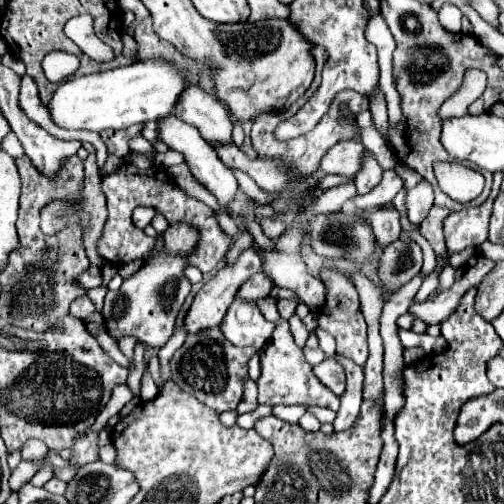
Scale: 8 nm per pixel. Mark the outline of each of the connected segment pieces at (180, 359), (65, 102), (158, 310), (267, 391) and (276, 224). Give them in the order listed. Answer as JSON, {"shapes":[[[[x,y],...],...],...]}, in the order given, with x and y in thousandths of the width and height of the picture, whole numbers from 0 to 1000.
{"shapes":[[[[437,649],[373,665],[365,685],[345,700],[337,716],[341,756],[433,819],[468,812],[480,792],[480,752],[492,748],[492,712],[504,700],[504,688],[464,688],[456,677],[448,677],[437,661]]],[[[274,121],[234,137],[135,157],[115,169],[91,212],[103,240],[127,256],[171,256],[190,264],[206,256],[250,256],[270,244],[313,240],[337,228],[365,181],[365,161],[365,145],[337,121]]],[[[345,442],[325,458],[321,470],[325,470],[321,498],[302,498],[298,514],[290,514],[290,522],[266,546],[250,550],[234,577],[214,577],[210,581],[210,597],[206,597],[206,609],[202,609],[202,629],[206,629],[210,661],[226,673],[258,665],[270,677],[282,677],[282,681],[290,681],[306,692],[317,692],[337,673],[337,665],[345,657],[349,625],[353,625],[369,585],[377,581],[377,558],[365,550],[365,534],[373,526],[369,510],[389,494],[389,482],[397,482],[397,462],[389,458],[389,450],[373,450],[373,442]]],[[[520,593],[512,601],[520,625],[532,637],[548,641],[548,669],[540,669],[540,681],[528,685],[528,692],[516,696],[516,748],[508,752],[512,764],[512,800],[524,804],[631,804],[631,808],[651,808],[659,815],[671,815],[675,808],[675,792],[667,784],[659,784],[659,776],[651,776],[651,768],[643,768],[627,744],[619,740],[619,728],[607,720],[599,692],[591,692],[591,685],[583,681],[575,653],[571,653],[571,637],[563,637],[548,613],[548,597],[536,593]]],[[[520,435],[516,446],[532,474],[552,474],[567,458],[567,442],[560,435]]]]}

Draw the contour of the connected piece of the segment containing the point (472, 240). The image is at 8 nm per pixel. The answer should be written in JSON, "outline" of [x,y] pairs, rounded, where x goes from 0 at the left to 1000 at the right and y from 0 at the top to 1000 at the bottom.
{"outline":[[[996,341],[978,345],[976,383],[952,411],[917,415],[893,423],[881,435],[881,474],[889,498],[917,498],[929,490],[948,490],[968,470],[968,438],[976,423],[976,403],[992,379]]]}

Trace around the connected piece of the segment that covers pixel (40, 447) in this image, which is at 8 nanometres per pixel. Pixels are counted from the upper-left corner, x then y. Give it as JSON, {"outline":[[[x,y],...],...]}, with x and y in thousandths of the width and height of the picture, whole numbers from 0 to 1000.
{"outline":[[[60,871],[48,879],[42,891],[44,913],[67,915],[77,919],[93,899],[95,889],[87,879],[73,871]]]}

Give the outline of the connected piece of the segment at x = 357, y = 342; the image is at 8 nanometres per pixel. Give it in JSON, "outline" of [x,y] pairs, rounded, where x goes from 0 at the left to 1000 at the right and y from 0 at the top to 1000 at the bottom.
{"outline":[[[643,530],[635,538],[635,554],[647,569],[647,601],[631,625],[631,649],[647,653],[655,665],[663,665],[667,673],[667,696],[690,712],[698,712],[710,724],[722,724],[730,712],[730,685],[726,685],[726,641],[722,641],[722,625],[714,617],[714,601],[710,601],[710,577],[702,569],[702,562],[679,546],[671,534],[663,530]]]}

